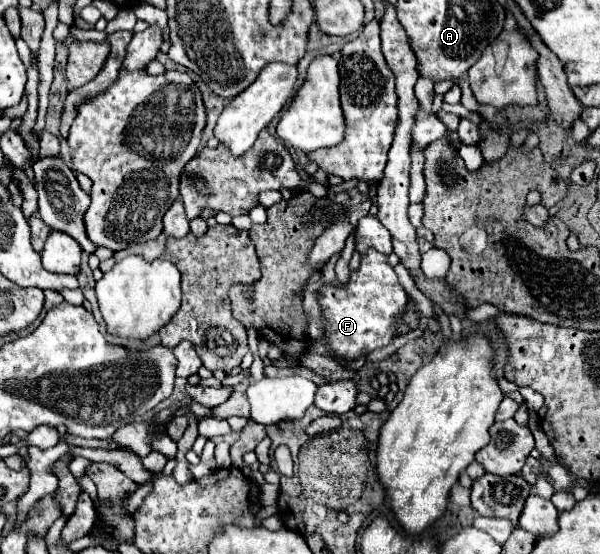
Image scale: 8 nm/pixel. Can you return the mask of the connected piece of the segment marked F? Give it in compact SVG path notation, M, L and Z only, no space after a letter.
M371 249L361 257L361 267L357 273L351 273L347 285L321 285L319 303L327 321L325 331L329 345L347 359L359 359L363 349L371 353L373 349L391 343L395 333L393 315L405 309L407 293L393 267L387 265L387 255Z

